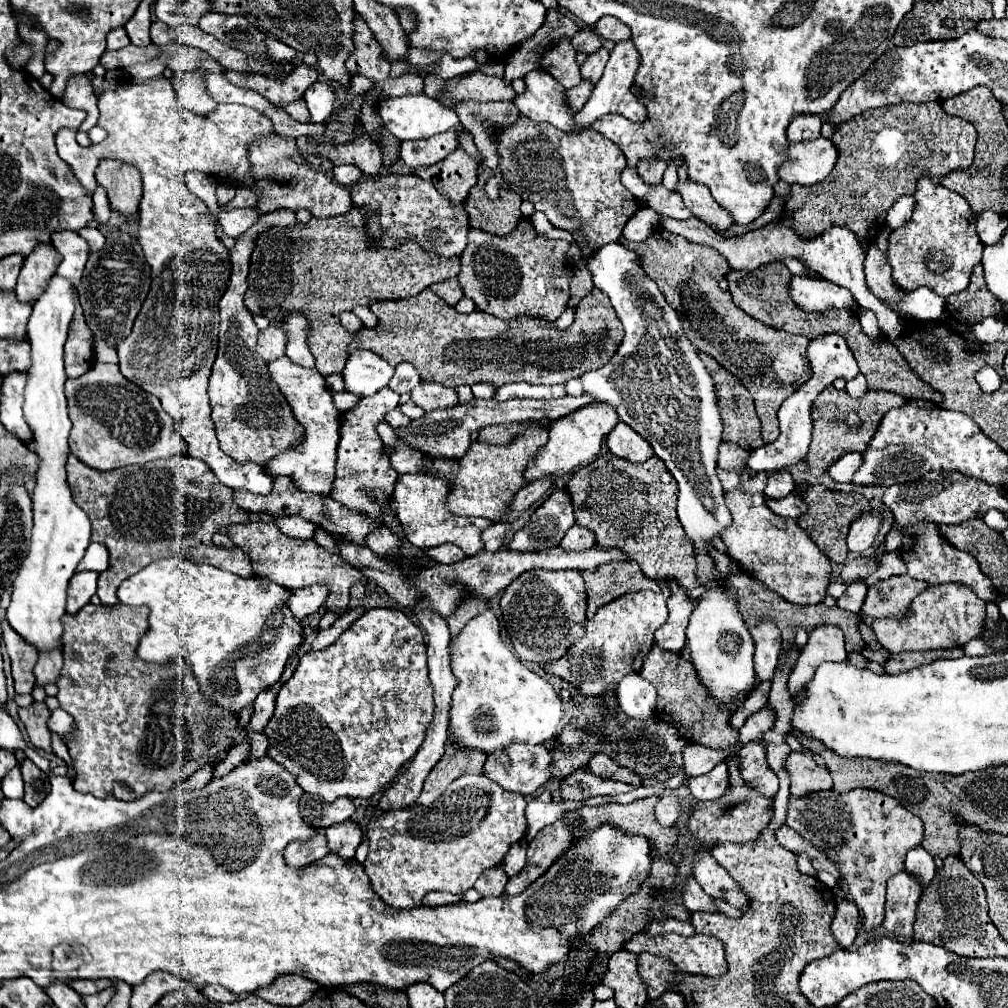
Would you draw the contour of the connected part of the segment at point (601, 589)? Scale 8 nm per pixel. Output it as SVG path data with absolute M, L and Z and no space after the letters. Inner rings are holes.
M611 561L599 565L597 569L583 569L581 577L587 593L587 617L593 617L599 607L629 591L661 589L659 581L645 577L639 565L633 561Z

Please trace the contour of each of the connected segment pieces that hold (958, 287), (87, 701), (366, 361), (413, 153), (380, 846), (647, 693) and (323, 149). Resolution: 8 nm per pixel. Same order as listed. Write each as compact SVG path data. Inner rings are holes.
M919 179L915 191L915 211L909 223L891 231L887 259L891 265L893 283L903 291L915 291L917 287L929 287L931 291L949 297L967 289L973 267L981 261L983 243L975 231L975 217L967 201L941 185ZM897 257L905 257L899 259ZM893 259L893 261L891 261Z
M87 603L79 613L63 617L63 659L61 679L57 683L57 699L61 707L75 717L77 731L69 743L69 755L77 769L73 787L93 797L117 797L133 801L149 791L167 791L169 787L183 783L197 769L207 763L221 761L229 749L249 741L247 759L259 759L267 751L267 737L257 731L247 731L239 725L239 713L209 705L201 695L201 687L189 669L187 659L171 661L169 665L149 665L135 653L139 639L143 637L149 607L131 605L93 605Z
M357 351L349 355L343 377L349 393L369 397L379 389L387 387L393 371L395 369L387 361L381 361L379 355L371 351Z
M455 125L453 129L433 135L429 139L417 139L417 141L403 141L401 143L401 159L407 167L417 169L421 165L433 165L441 159L445 159L451 151L459 147L459 133L465 131L463 125Z
M463 775L455 779L429 807L387 811L385 815L371 819L365 833L369 839L369 855L363 863L363 869L371 879L371 889L381 901L395 909L419 907L423 895L429 891L465 893L485 869L501 865L509 847L525 837L525 805L527 799L523 795L501 789L485 775Z
M639 673L625 675L615 689L617 709L625 715L648 719L655 714L657 692L655 687Z
M359 137L347 145L319 143L317 153L333 163L357 165L369 177L375 177L381 169L381 149L369 137Z

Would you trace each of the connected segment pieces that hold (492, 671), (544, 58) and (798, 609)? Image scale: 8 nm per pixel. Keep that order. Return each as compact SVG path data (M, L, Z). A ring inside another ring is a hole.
M491 609L473 617L451 645L453 675L459 679L451 701L449 741L485 753L509 743L549 743L563 717L563 703L553 685L527 669L501 639L501 627Z
M563 37L541 53L541 69L555 77L565 89L571 89L583 81L575 55L577 51L573 49L571 39Z
M737 573L737 575L729 575L727 579L725 579L725 587L735 595L735 601L737 601L737 609L739 609L739 613L741 613L741 617L743 617L743 621L745 621L745 625L747 627L751 627L751 625L757 625L757 621L761 621L761 619L773 619L775 623L777 623L777 627L779 627L779 631L781 631L781 635L783 635L783 647L787 649L787 647L793 647L795 651L799 651L799 647L795 645L795 643L791 643L791 641L795 641L795 629L801 625L801 627L805 627L807 631L811 631L811 629L815 629L815 627L819 627L819 625L837 625L837 627L841 627L843 629L843 633L845 633L845 645L847 645L847 651L851 653L851 651L861 651L861 633L859 633L859 629L857 629L857 623L859 623L859 615L855 615L855 613L849 613L849 611L843 611L843 609L839 609L839 607L827 607L825 603L815 603L815 605L793 605L793 603L789 603L789 601L785 601L783 597L779 597L777 593L773 593L771 589L767 589L765 585L761 585L761 581L757 581L757 579L753 579L753 577L749 577L749 575L745 575L745 573Z

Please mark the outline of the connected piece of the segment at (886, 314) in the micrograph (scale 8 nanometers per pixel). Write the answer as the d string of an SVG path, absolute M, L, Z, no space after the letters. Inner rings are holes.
M659 217L659 223L661 227L665 227L669 233L675 233L675 235L681 235L685 237L687 241L693 241L693 243L703 243L703 245L709 245L709 247L715 247L727 261L733 269L743 269L743 271L755 271L759 269L761 265L769 265L769 263L775 263L775 261L783 261L785 257L791 257L791 259L797 259L801 261L805 267L813 269L815 273L819 273L823 279L839 285L839 287L845 287L851 291L853 299L859 303L859 307L865 307L865 309L873 309L873 313L877 315L879 319L879 327L881 331L889 337L889 339L897 339L901 337L903 329L905 329L905 321L893 313L883 301L879 301L871 289L867 287L867 281L865 281L865 273L863 273L863 261L867 257L867 249L863 249L863 243L857 239L857 235L853 231L849 231L847 227L831 227L827 229L825 233L817 235L817 237L801 237L795 229L791 227L785 227L781 221L771 221L767 223L765 227L761 229L755 229L755 231L749 231L745 235L739 235L739 237L721 237L719 233L713 233L713 229L703 223L701 219L685 219L685 221L677 221L677 219L671 219L671 217Z

